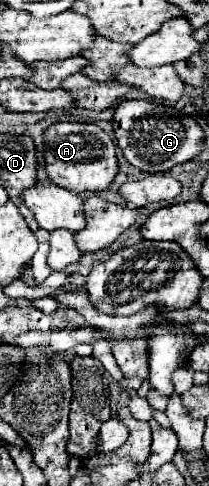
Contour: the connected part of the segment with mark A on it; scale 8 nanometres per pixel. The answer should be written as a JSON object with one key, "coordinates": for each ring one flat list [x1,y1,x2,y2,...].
{"coordinates":[[57,122,45,132,45,162,49,178,57,186,65,186,73,192,99,192,107,190,119,174,119,162,115,156,115,144,109,136,89,122]]}

